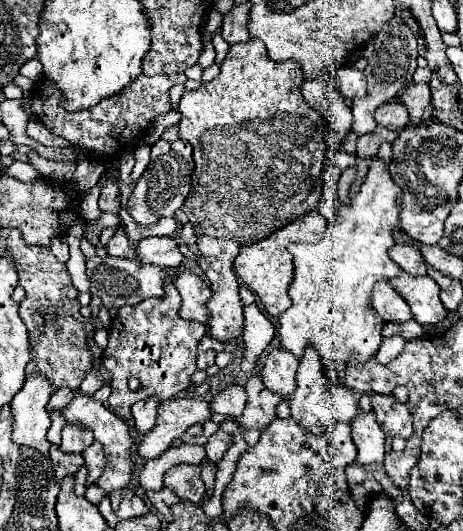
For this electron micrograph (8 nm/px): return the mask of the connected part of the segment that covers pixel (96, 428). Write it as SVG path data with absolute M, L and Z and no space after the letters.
M77 394L63 410L59 410L59 414L65 418L67 424L79 424L79 426L89 428L89 430L93 432L95 440L103 444L107 464L105 464L105 472L101 474L101 478L99 478L95 484L101 486L105 492L123 490L123 488L129 484L129 480L131 480L131 470L133 470L133 462L131 462L133 438L129 436L127 424L125 424L119 416L115 416L109 408L105 408L101 402L93 400L91 396L83 396L83 394Z

